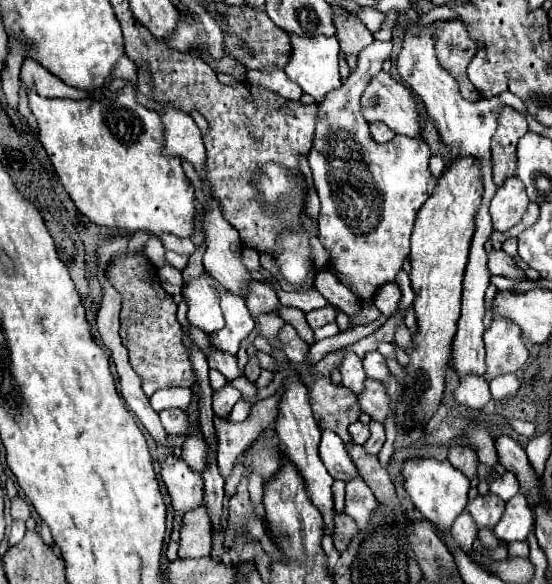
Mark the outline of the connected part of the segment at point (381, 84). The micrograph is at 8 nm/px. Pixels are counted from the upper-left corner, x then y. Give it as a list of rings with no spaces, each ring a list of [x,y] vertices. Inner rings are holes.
[[[380,71],[370,79],[360,103],[364,107],[364,117],[368,123],[382,121],[398,135],[420,135],[414,97],[402,83],[394,81],[386,71]]]

